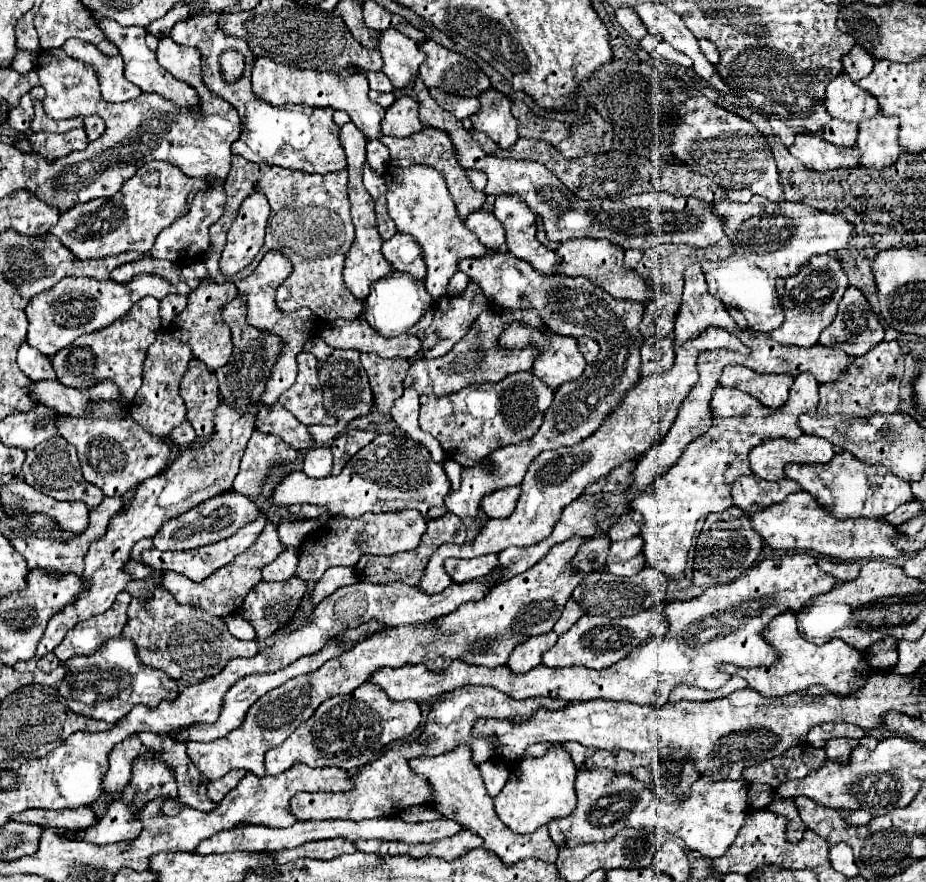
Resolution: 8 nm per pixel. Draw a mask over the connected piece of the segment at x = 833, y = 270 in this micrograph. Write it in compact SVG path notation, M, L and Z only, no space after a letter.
M814 255L806 265L802 265L798 275L792 275L784 281L784 295L780 297L784 309L784 323L780 329L770 331L768 335L782 345L812 347L818 343L820 333L834 321L838 303L848 287L848 277L840 265L830 255Z

